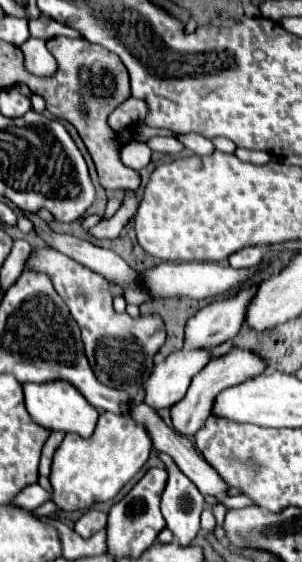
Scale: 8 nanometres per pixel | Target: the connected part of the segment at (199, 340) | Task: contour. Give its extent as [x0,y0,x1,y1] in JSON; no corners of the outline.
[185,288,257,350]

